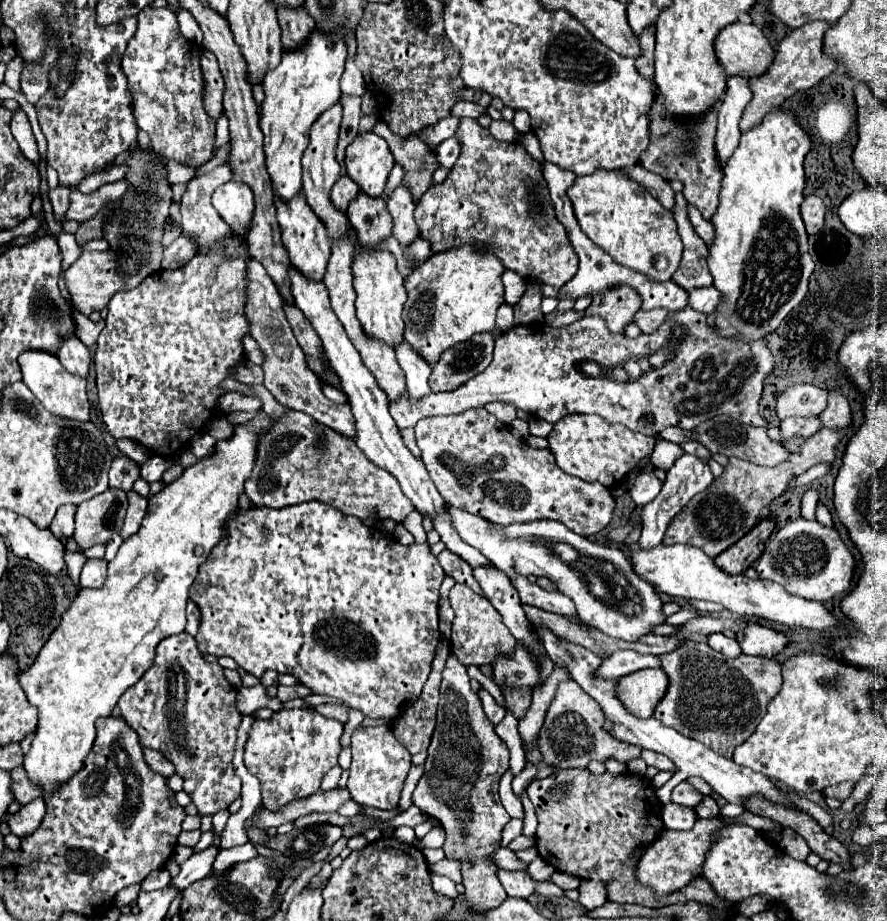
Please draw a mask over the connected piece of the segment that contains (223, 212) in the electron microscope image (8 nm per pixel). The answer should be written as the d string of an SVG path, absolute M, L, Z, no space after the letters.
M241 181L223 183L213 193L213 207L235 233L243 233L243 237L249 233L255 211L253 191L249 185Z

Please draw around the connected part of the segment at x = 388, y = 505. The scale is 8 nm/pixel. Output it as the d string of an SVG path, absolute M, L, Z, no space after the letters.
M251 385L251 391L263 403L263 409L267 409L267 415L273 415L277 419L275 429L271 429L259 441L257 465L255 465L251 479L245 483L245 495L253 501L255 507L277 507L279 509L283 505L287 507L287 505L295 505L303 501L321 501L343 511L345 515L353 515L359 519L373 517L377 521L393 519L397 521L397 524L403 523L409 513L415 510L411 501L403 497L403 491L399 489L399 483L395 481L395 477L391 477L391 473L367 461L367 457L355 445L355 441L351 441L351 437L343 437L341 433L335 433L333 429L327 429L325 425L311 421L307 413L283 409L283 405L279 405L275 397L267 393L265 385Z

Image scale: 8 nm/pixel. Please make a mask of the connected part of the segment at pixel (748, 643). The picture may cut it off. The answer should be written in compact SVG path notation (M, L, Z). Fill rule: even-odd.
M747 621L743 629L743 639L741 639L741 631L735 633L735 639L745 655L763 655L763 657L779 655L783 645L789 643L789 639L783 633L771 627L763 627L755 621Z

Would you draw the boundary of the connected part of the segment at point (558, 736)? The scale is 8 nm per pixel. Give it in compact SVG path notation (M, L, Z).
M563 681L557 689L557 695L547 711L545 725L539 733L539 751L543 757L543 765L563 771L563 769L575 769L575 767L587 767L591 761L605 763L607 759L615 759L619 763L629 763L631 759L641 757L641 751L637 745L623 745L623 741L615 741L607 729L603 729L603 723L607 717L603 717L603 709L575 685L575 681Z

